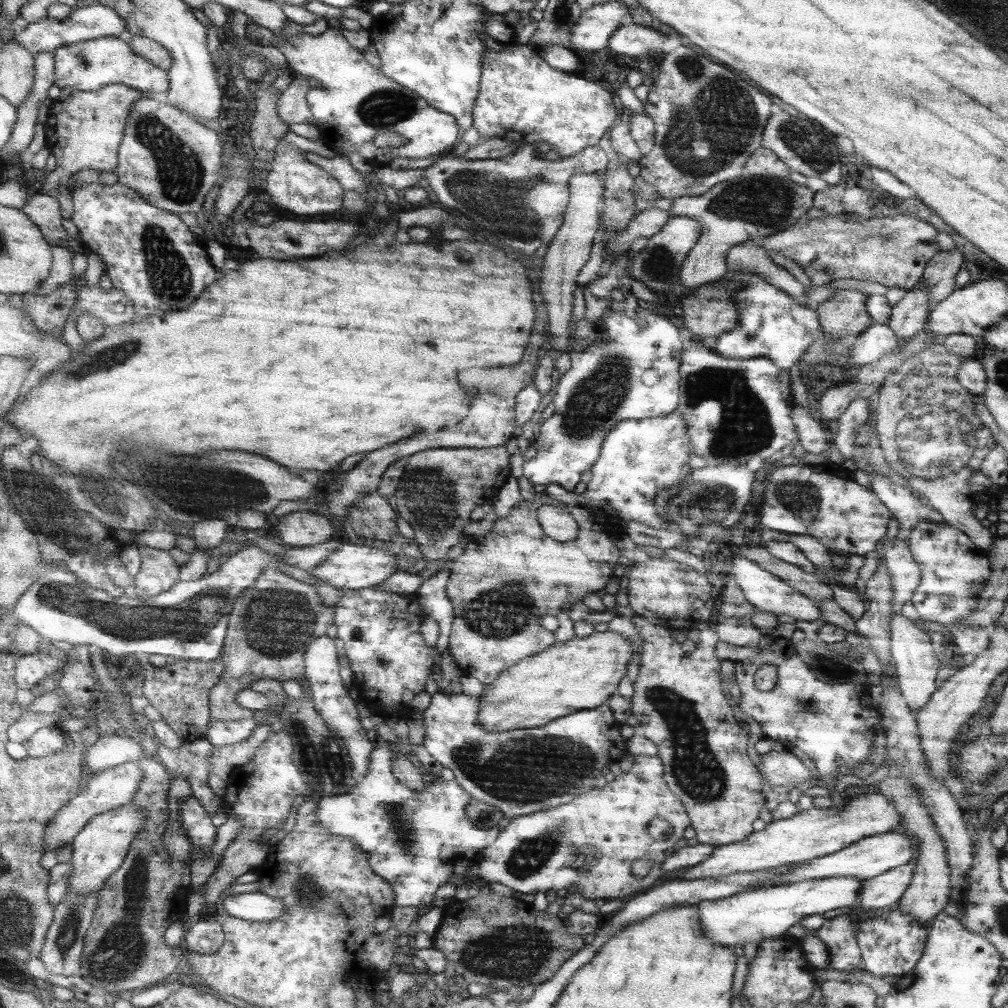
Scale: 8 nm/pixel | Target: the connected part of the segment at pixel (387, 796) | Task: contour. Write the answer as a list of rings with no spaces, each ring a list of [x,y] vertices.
[[[375,746],[371,754],[370,769],[365,777],[353,786],[346,795],[322,797],[316,802],[319,808],[319,821],[324,830],[329,830],[339,838],[355,842],[370,856],[370,865],[378,876],[385,878],[395,890],[397,906],[427,906],[433,902],[437,890],[447,883],[463,886],[472,882],[471,866],[480,860],[482,851],[492,844],[501,833],[498,826],[489,830],[480,830],[467,816],[467,806],[473,797],[455,778],[453,781],[434,780],[427,777],[428,788],[417,793],[394,775],[396,749],[390,746]]]

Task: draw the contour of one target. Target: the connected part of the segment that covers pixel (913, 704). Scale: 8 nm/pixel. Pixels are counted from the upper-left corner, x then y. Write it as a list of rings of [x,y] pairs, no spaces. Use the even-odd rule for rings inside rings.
[[[892,612],[889,625],[889,654],[891,663],[895,668],[897,687],[901,692],[901,698],[907,704],[907,708],[915,713],[915,710],[919,710],[929,700],[929,696],[935,690],[935,674],[937,669],[941,667],[940,658],[935,649],[936,637],[913,621],[894,612]]]

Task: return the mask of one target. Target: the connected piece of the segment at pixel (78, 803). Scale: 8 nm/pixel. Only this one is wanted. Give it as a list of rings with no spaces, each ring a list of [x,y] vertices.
[[[127,762],[92,775],[85,789],[79,791],[79,794],[71,799],[62,810],[59,810],[59,813],[56,813],[51,820],[46,832],[46,850],[57,853],[61,847],[73,843],[74,839],[95,817],[111,812],[111,810],[118,810],[133,802],[141,784],[143,784],[143,768],[139,766],[139,762]]]

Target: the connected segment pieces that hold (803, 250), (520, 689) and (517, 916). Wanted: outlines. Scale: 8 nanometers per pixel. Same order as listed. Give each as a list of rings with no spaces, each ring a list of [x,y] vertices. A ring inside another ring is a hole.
[[[828,215],[798,221],[777,234],[761,238],[759,245],[769,256],[777,253],[793,260],[814,287],[839,278],[853,278],[907,291],[917,285],[927,260],[939,254],[935,236],[937,230],[933,226],[911,215],[885,215],[863,221]]]
[[[602,628],[585,637],[574,637],[567,641],[553,642],[545,650],[540,650],[531,657],[503,669],[491,684],[482,688],[478,697],[480,708],[478,722],[483,730],[505,732],[515,729],[529,729],[543,726],[547,722],[577,712],[581,709],[594,709],[616,692],[619,680],[626,674],[627,661],[633,655],[631,642],[623,638],[623,634],[615,634]]]
[[[480,887],[477,896],[464,901],[453,900],[451,904],[443,908],[444,919],[438,933],[434,935],[434,948],[447,956],[446,984],[448,992],[458,992],[466,995],[467,986],[477,982],[484,988],[484,992],[491,990],[507,990],[511,986],[527,986],[528,984],[541,984],[553,976],[553,973],[563,965],[575,952],[584,947],[582,937],[569,935],[565,931],[565,925],[557,915],[533,910],[531,904],[515,900],[515,898],[503,898],[499,900],[497,894],[493,894],[488,888]],[[487,912],[496,914],[496,924],[487,922]]]

